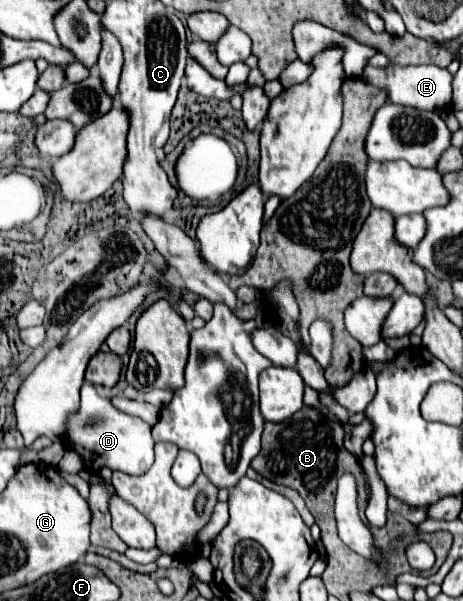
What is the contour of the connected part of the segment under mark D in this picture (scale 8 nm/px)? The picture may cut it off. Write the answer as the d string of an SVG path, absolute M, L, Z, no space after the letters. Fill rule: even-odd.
M91 384L81 388L81 406L67 422L67 444L77 450L85 464L85 454L91 454L91 468L99 470L107 466L111 470L121 470L127 474L145 474L153 462L153 438L151 426L141 418L119 412L111 406L107 396L95 392ZM87 400L93 400L87 408Z

